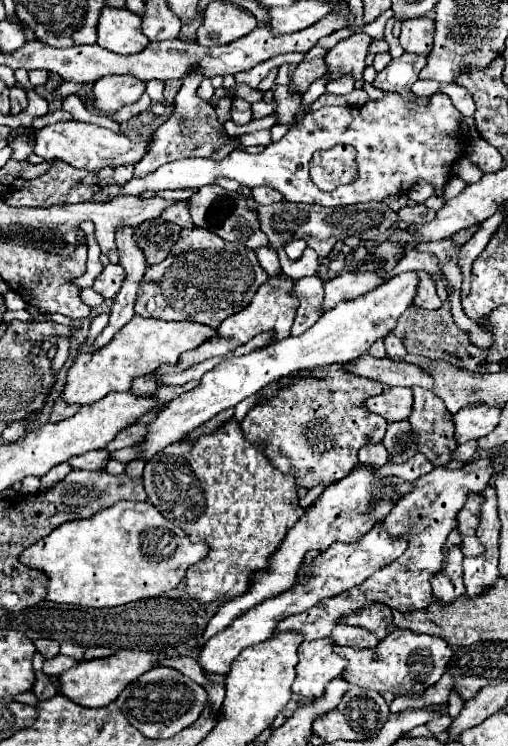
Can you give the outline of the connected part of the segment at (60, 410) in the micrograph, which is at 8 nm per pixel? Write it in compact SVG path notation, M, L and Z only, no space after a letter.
M57 399L55 405L53 405L53 411L51 411L51 419L49 419L49 421L51 421L51 423L59 423L59 421L63 421L63 419L73 417L79 409L81 409L79 405L67 405L67 403L63 403L61 399Z

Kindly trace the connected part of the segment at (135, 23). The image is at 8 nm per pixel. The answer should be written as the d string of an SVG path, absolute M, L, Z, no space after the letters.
M105 7L103 15L99 17L97 35L99 47L119 55L135 55L149 43L141 29L141 17L129 9Z

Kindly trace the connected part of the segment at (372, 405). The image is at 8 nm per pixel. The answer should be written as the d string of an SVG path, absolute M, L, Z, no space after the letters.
M389 387L377 397L369 397L365 407L371 413L385 417L389 423L403 421L413 409L413 391L409 387Z

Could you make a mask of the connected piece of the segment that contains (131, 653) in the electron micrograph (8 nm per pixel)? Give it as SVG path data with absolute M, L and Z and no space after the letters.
M121 649L121 651L115 651L113 655L103 657L103 659L79 661L75 667L71 667L71 671L65 671L63 675L59 675L59 679L61 679L61 693L65 697L69 697L71 701L83 705L83 707L103 707L103 705L113 703L117 699L117 695L131 681L135 681L139 675L143 675L143 673L151 671L153 667L157 667L163 659L167 659L167 657L159 655L159 653Z

